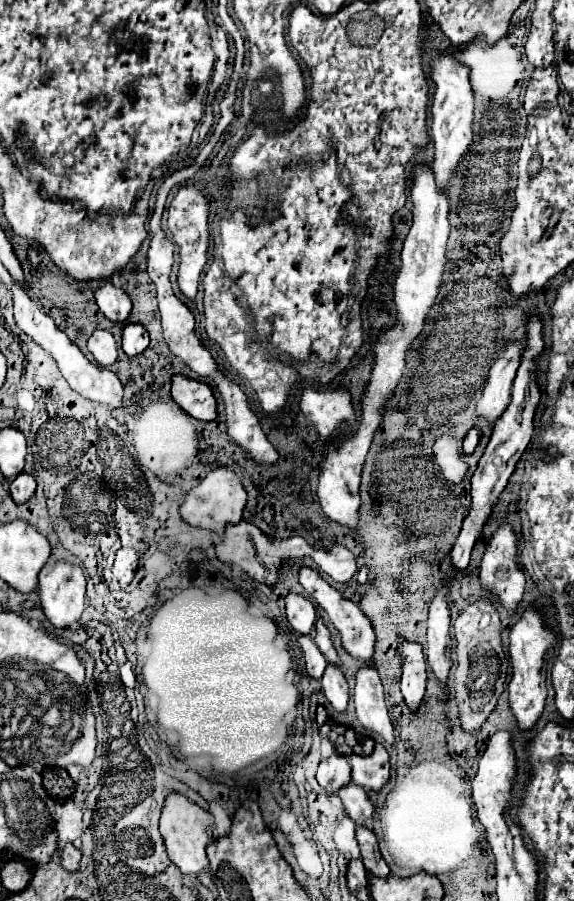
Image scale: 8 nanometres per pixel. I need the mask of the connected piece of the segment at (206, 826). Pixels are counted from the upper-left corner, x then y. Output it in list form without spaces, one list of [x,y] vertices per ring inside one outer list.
[[[172,791],[170,795],[166,795],[164,801],[164,809],[160,815],[160,835],[164,839],[166,851],[170,861],[182,871],[182,873],[200,873],[208,867],[208,859],[206,859],[206,845],[210,841],[216,839],[214,829],[214,817],[202,809],[200,805],[196,805],[194,801],[190,801],[186,795]]]

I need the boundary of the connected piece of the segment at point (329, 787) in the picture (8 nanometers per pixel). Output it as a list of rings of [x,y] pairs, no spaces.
[[[334,753],[330,759],[322,761],[318,767],[318,783],[324,787],[326,793],[336,793],[342,787],[350,785],[350,765],[348,759]]]

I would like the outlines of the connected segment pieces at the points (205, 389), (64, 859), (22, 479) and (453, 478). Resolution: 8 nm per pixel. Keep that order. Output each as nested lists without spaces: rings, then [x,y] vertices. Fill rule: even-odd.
[[[176,375],[172,379],[174,401],[194,419],[212,421],[216,419],[216,399],[206,383]]]
[[[68,843],[64,849],[58,851],[58,861],[66,871],[74,873],[80,869],[80,851],[72,843]]]
[[[20,473],[18,479],[14,479],[10,483],[10,495],[12,495],[14,503],[18,503],[18,505],[30,501],[34,497],[34,493],[36,493],[36,479],[28,473]]]
[[[446,433],[434,443],[434,459],[450,483],[462,483],[466,477],[466,463],[460,459],[458,441],[454,435]]]

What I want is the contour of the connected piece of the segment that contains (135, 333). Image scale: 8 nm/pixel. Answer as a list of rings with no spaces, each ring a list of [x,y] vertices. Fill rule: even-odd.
[[[128,323],[122,335],[122,349],[126,355],[140,355],[148,347],[148,333],[138,323]]]

